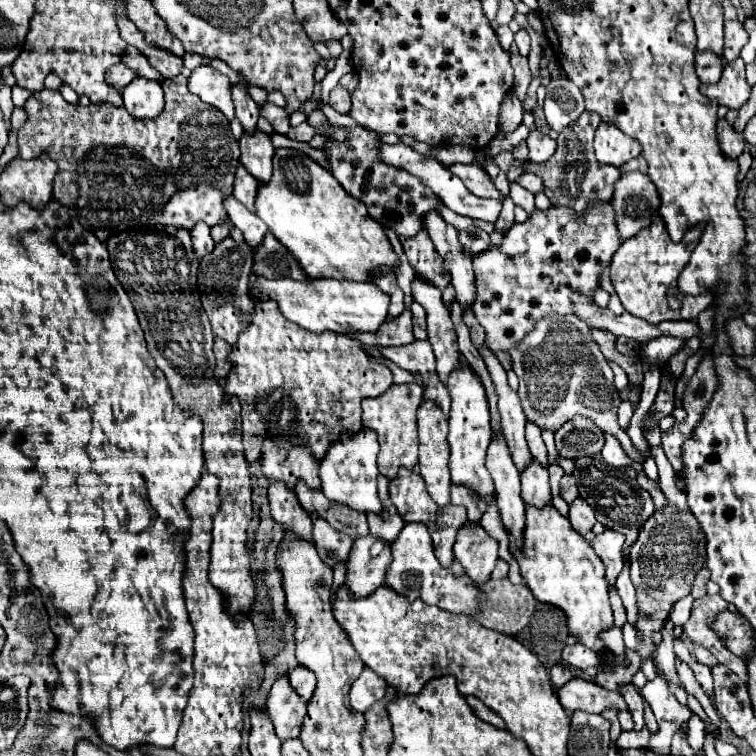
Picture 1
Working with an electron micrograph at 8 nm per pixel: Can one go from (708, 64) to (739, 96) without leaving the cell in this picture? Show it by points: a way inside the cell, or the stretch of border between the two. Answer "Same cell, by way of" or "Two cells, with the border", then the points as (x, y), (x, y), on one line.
Two cells, with the border (702, 84), (712, 85), (718, 83), (722, 75), (724, 62)

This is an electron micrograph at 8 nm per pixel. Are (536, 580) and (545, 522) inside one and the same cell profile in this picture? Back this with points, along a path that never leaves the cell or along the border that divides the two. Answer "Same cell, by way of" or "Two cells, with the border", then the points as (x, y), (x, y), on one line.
Same cell, by way of (538, 552)

